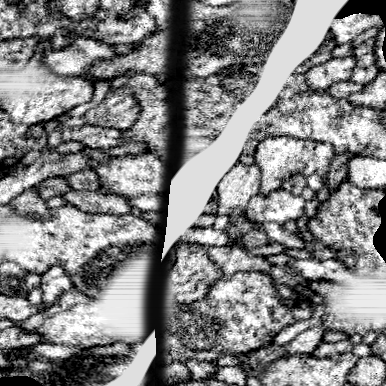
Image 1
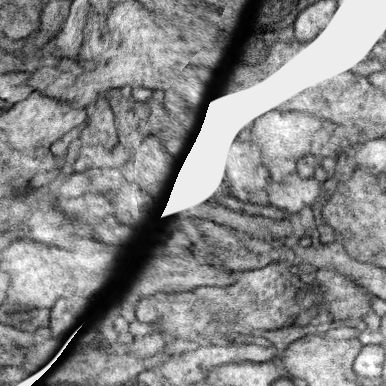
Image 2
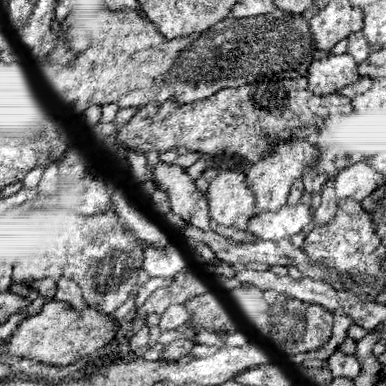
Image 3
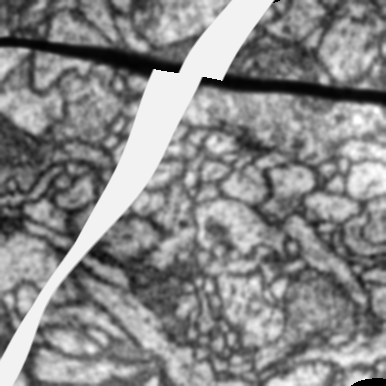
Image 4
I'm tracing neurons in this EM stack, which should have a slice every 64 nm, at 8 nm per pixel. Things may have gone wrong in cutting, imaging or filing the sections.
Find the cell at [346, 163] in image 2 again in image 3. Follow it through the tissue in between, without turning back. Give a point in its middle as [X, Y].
[325, 215]

